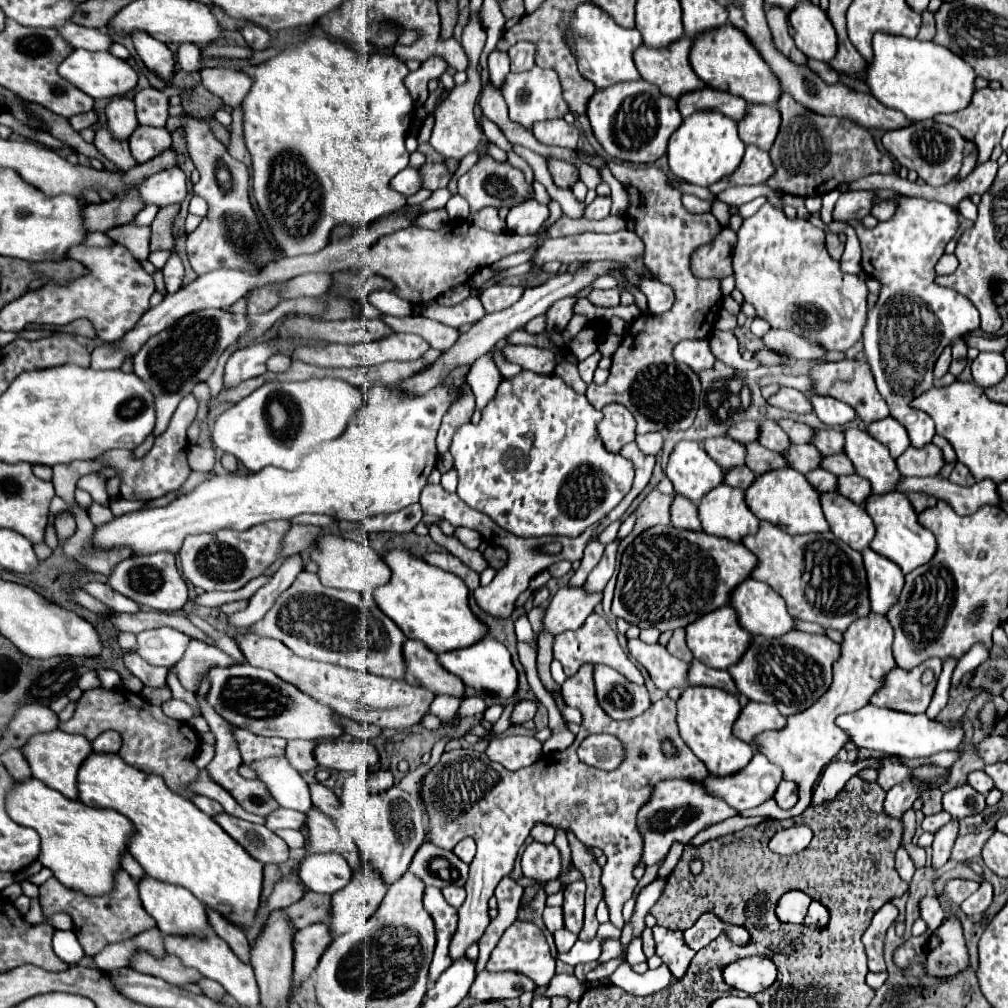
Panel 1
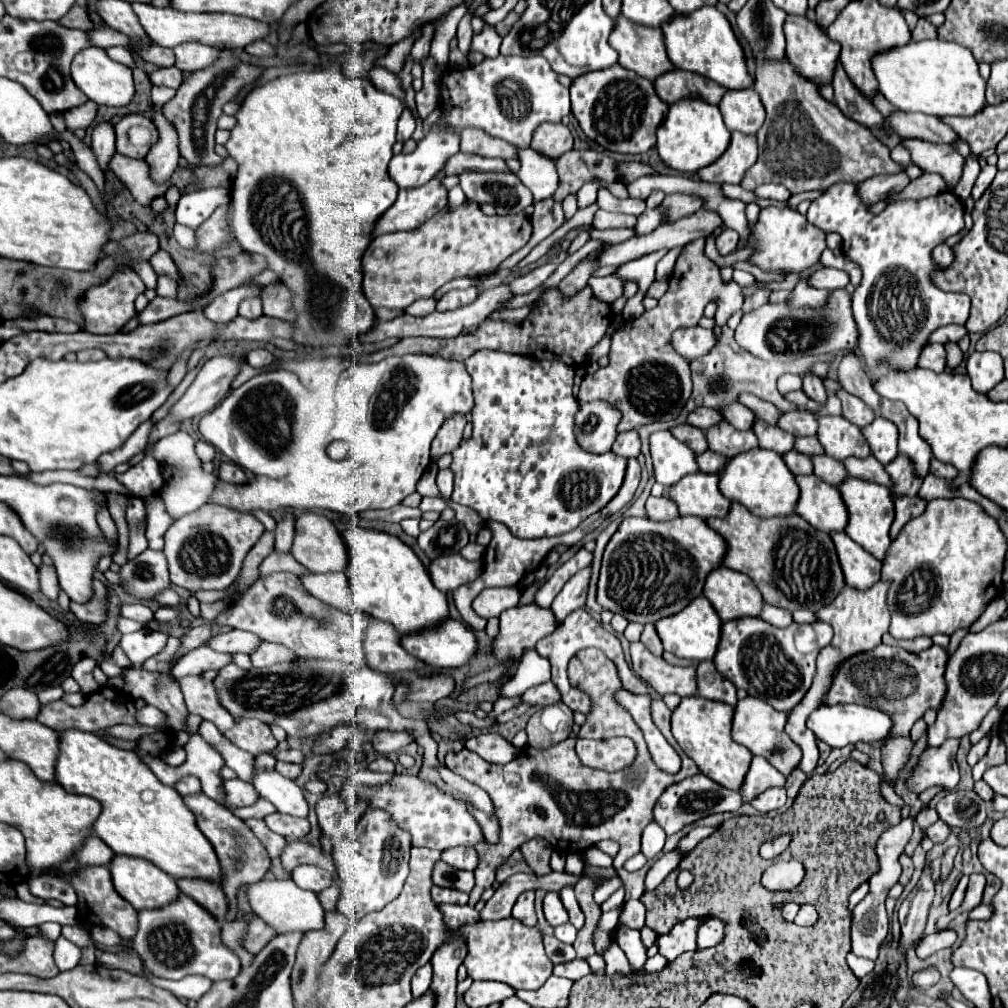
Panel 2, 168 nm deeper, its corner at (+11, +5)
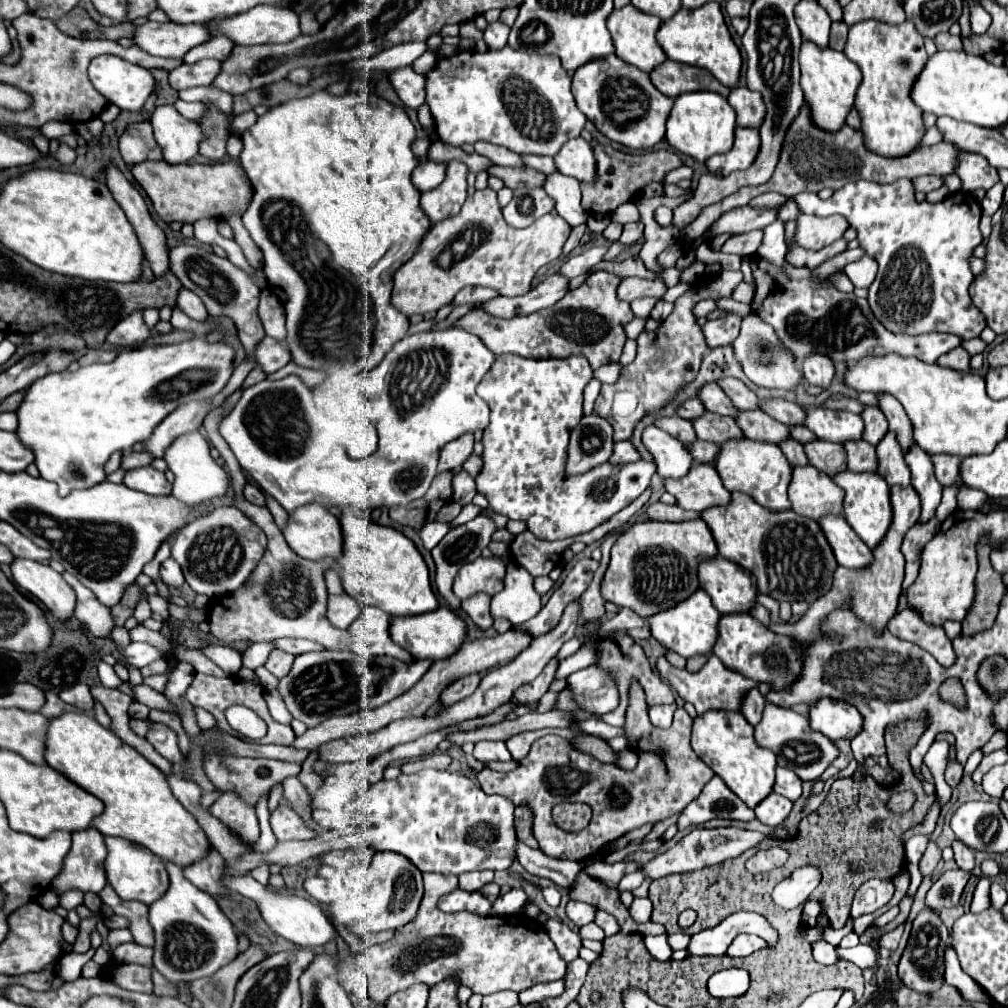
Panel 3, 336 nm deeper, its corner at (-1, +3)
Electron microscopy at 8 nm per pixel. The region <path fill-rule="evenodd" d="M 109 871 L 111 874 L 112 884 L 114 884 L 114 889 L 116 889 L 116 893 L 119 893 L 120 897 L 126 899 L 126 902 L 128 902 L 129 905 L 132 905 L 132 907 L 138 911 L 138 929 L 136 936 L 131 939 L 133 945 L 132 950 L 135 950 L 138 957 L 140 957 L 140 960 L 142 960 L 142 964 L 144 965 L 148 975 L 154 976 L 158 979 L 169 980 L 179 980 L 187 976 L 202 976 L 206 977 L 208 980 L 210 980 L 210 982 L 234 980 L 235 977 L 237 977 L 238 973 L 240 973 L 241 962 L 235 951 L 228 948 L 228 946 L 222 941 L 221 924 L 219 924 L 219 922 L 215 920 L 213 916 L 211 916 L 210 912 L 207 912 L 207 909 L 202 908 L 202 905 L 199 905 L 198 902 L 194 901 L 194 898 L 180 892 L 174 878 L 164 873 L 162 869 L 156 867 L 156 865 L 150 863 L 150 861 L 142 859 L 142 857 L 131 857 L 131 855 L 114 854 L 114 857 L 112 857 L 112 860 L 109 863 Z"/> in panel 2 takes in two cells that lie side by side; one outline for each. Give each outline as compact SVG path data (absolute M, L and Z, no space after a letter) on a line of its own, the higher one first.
M114 854L109 863L112 884L116 893L126 899L129 905L132 905L136 911L141 909L157 909L170 904L178 897L180 891L176 880L170 875L164 873L162 869L150 863L142 857L131 857L131 855Z
M182 892L164 907L138 911L138 929L131 941L132 950L142 960L147 974L158 979L202 976L218 982L234 980L240 973L238 955L222 941L221 924L194 898Z

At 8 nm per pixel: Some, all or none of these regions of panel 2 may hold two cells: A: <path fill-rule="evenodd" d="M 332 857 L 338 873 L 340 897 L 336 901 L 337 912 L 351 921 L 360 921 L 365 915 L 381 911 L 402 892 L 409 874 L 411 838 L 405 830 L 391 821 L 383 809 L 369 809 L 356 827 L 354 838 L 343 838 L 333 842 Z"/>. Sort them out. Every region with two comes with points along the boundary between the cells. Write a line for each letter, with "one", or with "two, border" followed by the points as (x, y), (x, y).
A: one

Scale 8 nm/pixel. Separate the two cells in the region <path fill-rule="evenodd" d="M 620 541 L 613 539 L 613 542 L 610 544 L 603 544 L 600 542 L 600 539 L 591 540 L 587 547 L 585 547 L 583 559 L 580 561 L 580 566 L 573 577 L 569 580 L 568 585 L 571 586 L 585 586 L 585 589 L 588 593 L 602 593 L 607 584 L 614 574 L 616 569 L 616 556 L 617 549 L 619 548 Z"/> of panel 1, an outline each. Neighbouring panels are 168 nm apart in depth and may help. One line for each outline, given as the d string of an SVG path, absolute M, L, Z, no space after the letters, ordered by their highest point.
M600 539L591 540L587 547L585 547L583 559L580 561L580 566L573 577L569 580L568 585L571 586L583 586L586 582L586 578L589 573L594 570L601 561L601 557L604 554L605 544L600 542Z
M613 539L613 542L605 546L601 561L586 578L584 586L588 593L602 593L604 590L605 584L609 582L616 569L616 556L619 544L619 540Z

